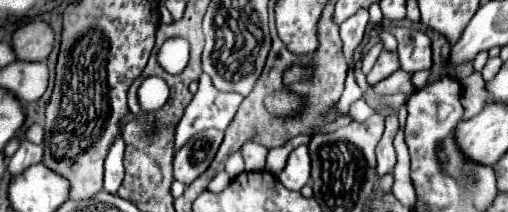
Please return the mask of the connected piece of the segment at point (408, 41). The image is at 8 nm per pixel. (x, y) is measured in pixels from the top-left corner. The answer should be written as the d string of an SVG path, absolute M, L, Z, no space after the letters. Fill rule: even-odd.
M387 26L389 32L397 38L399 46L399 62L405 72L419 72L419 70L429 70L433 60L431 60L431 40L413 28L395 28Z

